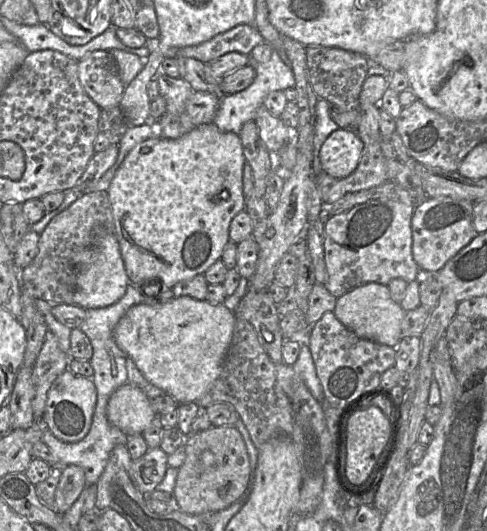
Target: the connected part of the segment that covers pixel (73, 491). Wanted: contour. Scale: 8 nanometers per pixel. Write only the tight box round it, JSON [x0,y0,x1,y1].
[55,465,85,514]

